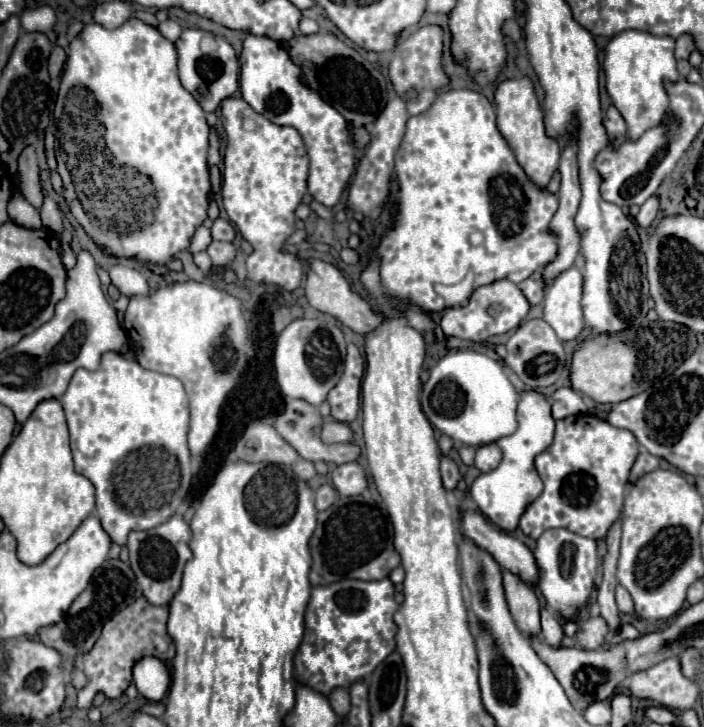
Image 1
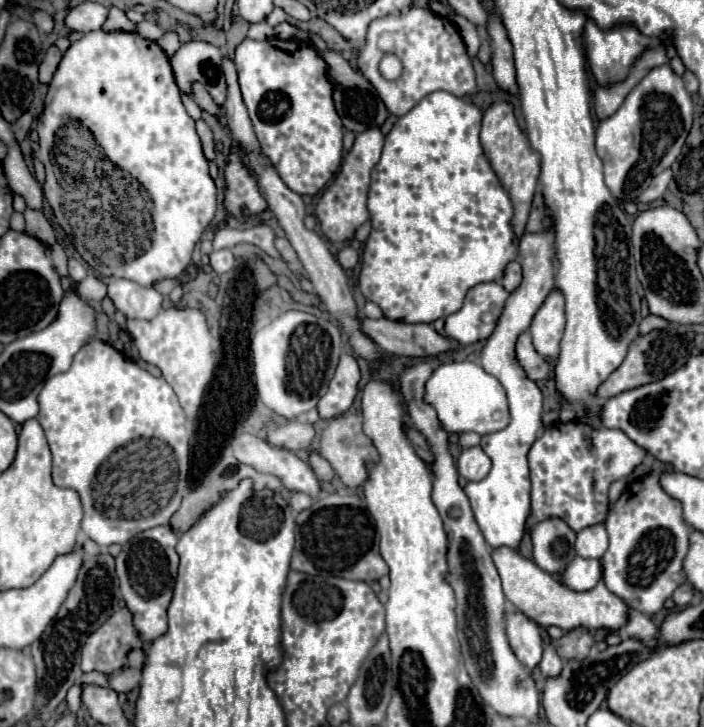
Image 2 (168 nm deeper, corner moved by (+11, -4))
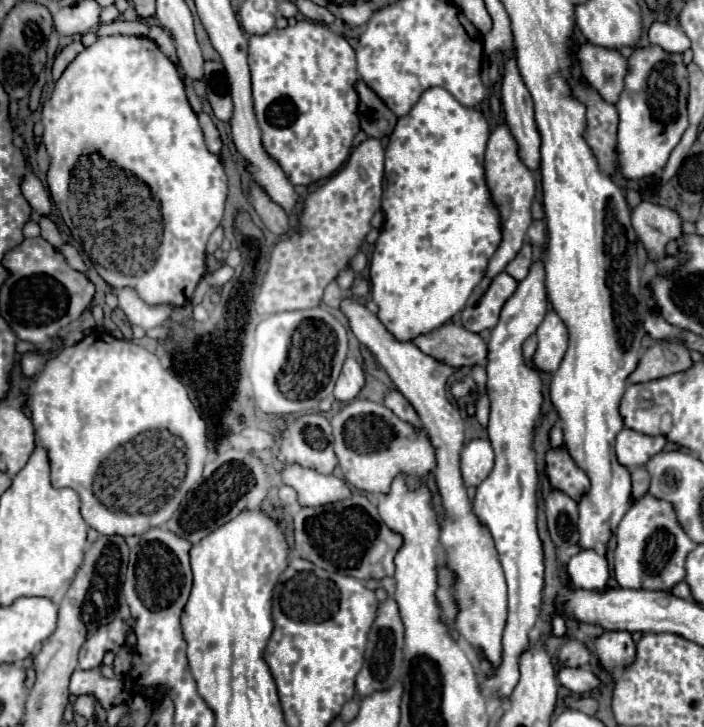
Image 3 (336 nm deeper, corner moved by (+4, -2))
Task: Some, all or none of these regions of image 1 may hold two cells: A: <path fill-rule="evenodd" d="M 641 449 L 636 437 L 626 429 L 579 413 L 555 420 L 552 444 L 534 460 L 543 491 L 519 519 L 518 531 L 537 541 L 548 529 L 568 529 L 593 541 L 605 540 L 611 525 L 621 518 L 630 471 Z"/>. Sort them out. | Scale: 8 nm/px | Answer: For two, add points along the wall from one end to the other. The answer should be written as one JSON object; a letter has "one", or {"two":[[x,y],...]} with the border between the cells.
{"A":"one"}

